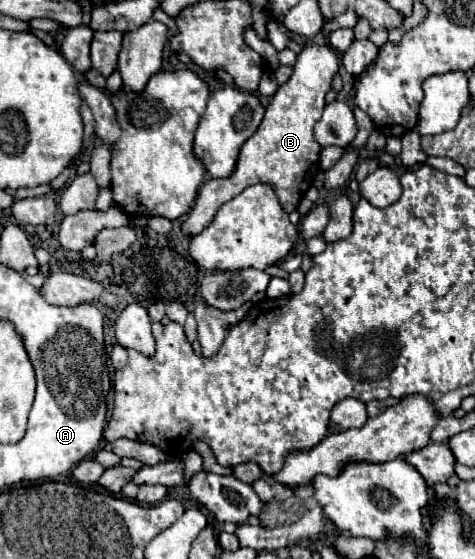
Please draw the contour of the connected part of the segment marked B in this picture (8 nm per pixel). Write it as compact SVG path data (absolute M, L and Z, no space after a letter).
M337 29L327 35L329 43L313 43L303 47L293 67L291 79L277 89L271 103L265 109L263 121L253 137L249 137L239 153L237 169L227 179L211 179L207 181L199 197L183 221L183 233L193 237L201 233L215 217L219 207L233 197L237 197L245 187L255 183L267 183L275 189L275 195L285 213L297 209L301 195L301 175L303 175L303 193L313 185L319 173L319 143L313 137L313 125L319 121L319 115L325 107L325 95L331 89L331 81L339 71L337 51L345 51L353 41L353 29Z

